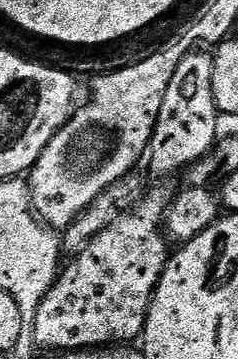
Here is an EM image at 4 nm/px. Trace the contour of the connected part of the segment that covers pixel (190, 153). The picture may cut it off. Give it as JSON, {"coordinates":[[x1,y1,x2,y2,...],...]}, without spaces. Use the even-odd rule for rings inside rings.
{"coordinates":[[194,51,188,53,175,67,175,75,171,75,171,87,167,87,167,95,163,95,163,107,159,107,159,119,153,128,153,138,149,140,147,162,149,169,157,177,173,177,177,172,190,167,210,153,219,140,217,133,217,117,219,110,215,103,213,90,213,59,207,52]]}

